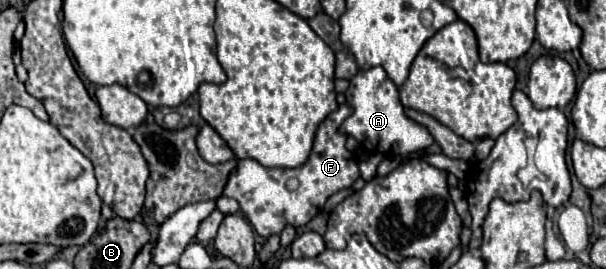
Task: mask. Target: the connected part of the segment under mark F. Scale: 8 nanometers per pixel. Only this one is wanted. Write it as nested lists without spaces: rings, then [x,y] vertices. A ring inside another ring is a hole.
[[[348,104],[338,106],[330,112],[316,130],[314,146],[308,160],[298,168],[266,168],[254,158],[238,160],[238,168],[230,174],[228,184],[224,188],[224,196],[236,198],[240,204],[240,212],[250,220],[254,230],[268,238],[270,234],[280,234],[284,226],[306,226],[324,206],[324,202],[338,190],[352,186],[358,178],[358,164],[354,156],[346,150],[346,134],[340,134],[338,128],[346,116],[350,116],[352,108]],[[290,178],[298,180],[296,190],[288,190],[286,182]]]

